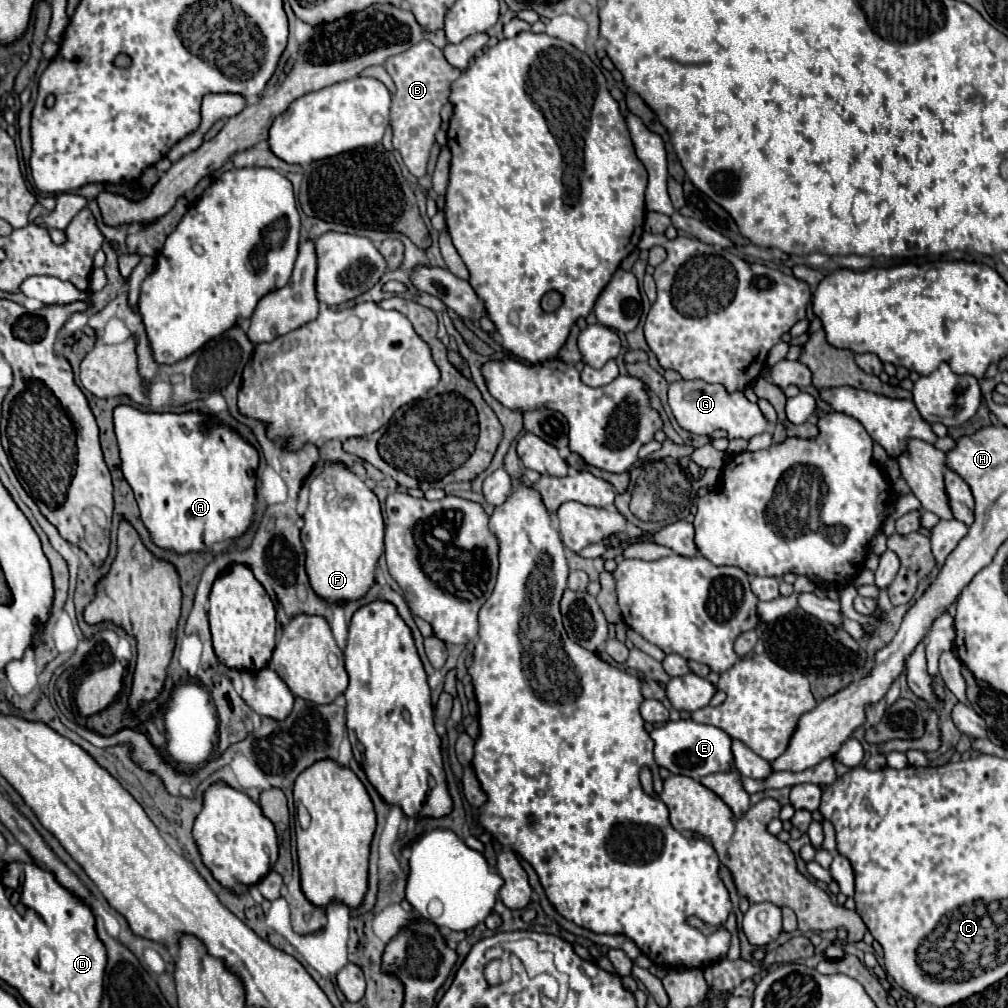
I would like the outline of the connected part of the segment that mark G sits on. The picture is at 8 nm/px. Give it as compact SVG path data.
M679 380L669 386L669 406L679 426L691 434L713 434L715 430L727 430L727 438L753 438L769 428L765 416L757 404L751 404L741 392L727 394L721 384L705 384L703 380Z

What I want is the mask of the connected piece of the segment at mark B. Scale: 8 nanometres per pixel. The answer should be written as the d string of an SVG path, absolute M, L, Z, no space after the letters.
M427 40L411 46L409 50L391 56L385 62L397 92L391 104L391 124L393 124L393 148L401 152L405 166L415 178L425 176L425 166L429 160L429 150L435 142L435 132L441 126L439 110L447 104L449 86L459 78L459 70L449 66L443 52Z

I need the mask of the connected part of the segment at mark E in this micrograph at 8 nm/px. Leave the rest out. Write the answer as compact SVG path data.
M669 720L665 726L655 728L651 738L655 742L655 762L671 774L683 774L693 780L701 780L703 776L723 772L733 764L733 754L729 748L731 736L709 724L699 724L695 720Z

